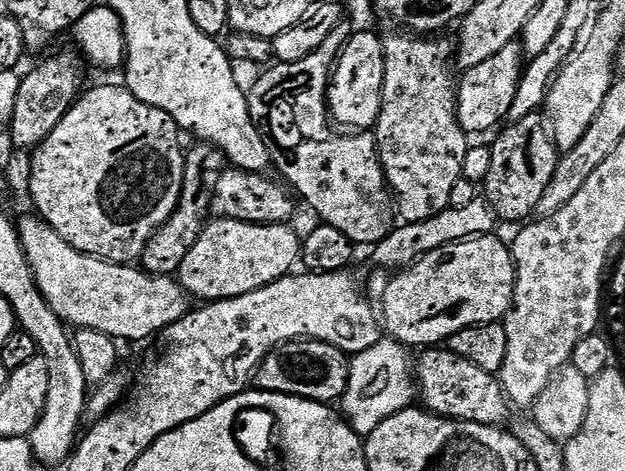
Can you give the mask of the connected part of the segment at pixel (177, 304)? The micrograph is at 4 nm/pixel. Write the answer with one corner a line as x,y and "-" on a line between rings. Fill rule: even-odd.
31,217
18,222
20,244
24,248
24,255
28,257
28,267
32,270
36,287
42,292
46,304
69,327
97,330
106,332
106,336
117,340
125,338
128,342
140,342
151,334
159,335
170,324
182,320
182,316
189,313
189,295
185,294
175,277
149,274
147,270
132,264
107,262
105,258
95,258
78,252
73,246
66,244
66,240
62,240
62,236
58,236
58,232
54,232
54,228
50,228
50,224
43,218

